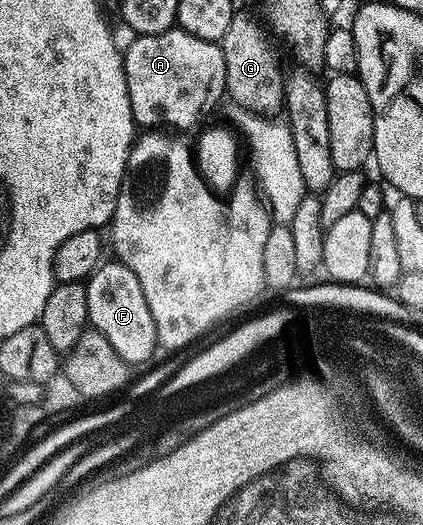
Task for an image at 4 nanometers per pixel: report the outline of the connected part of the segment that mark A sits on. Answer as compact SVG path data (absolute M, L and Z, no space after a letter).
M174 26L150 36L138 36L123 54L127 90L134 125L168 126L189 130L204 112L209 112L225 91L225 63L220 43L185 32Z

